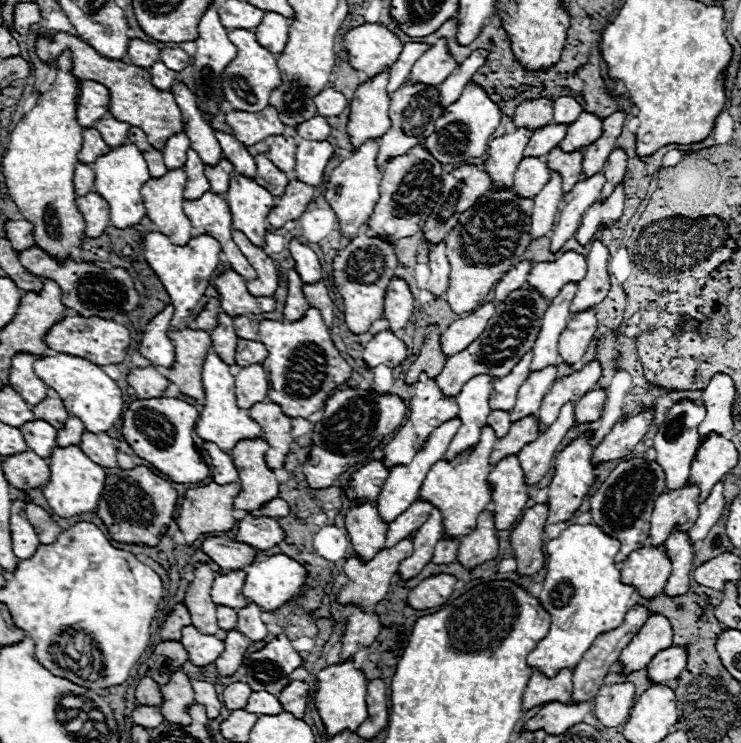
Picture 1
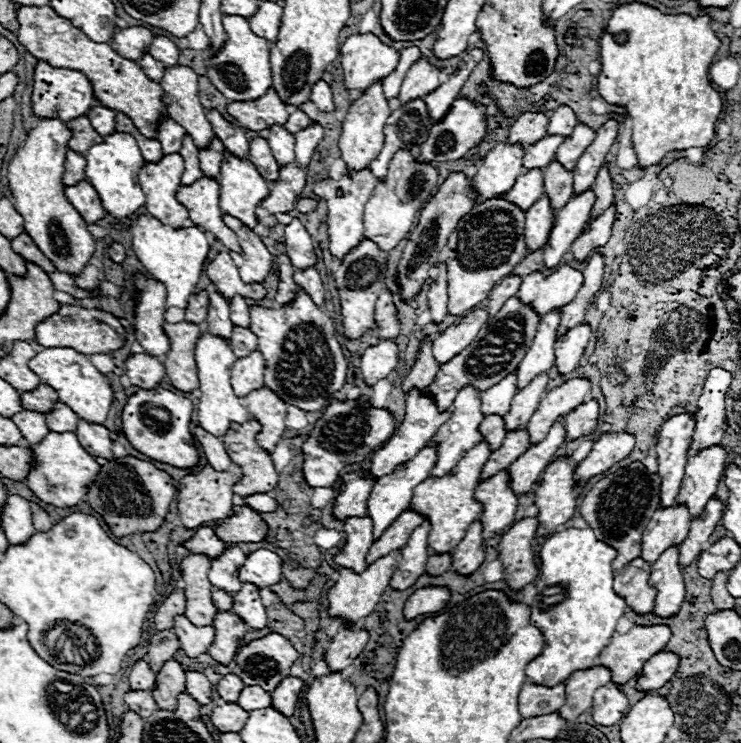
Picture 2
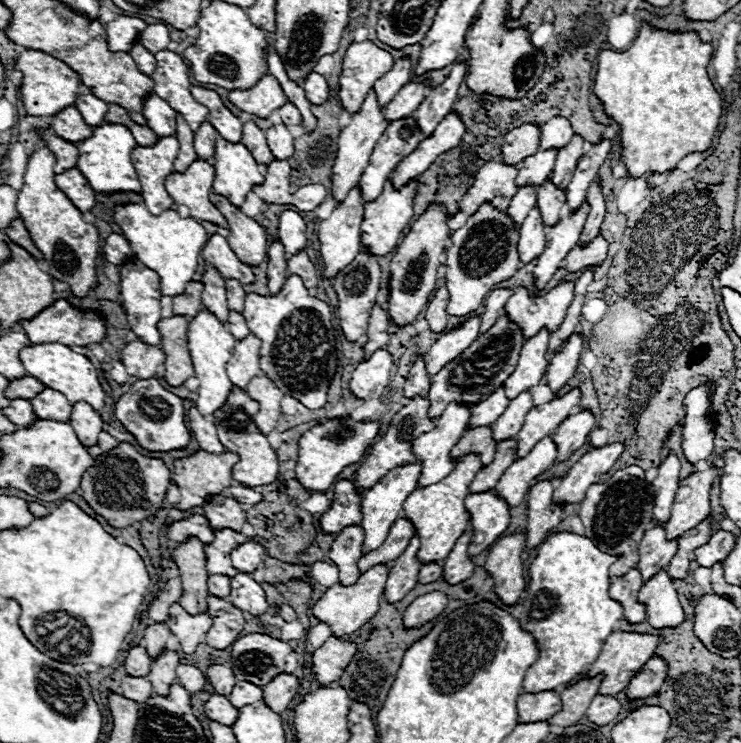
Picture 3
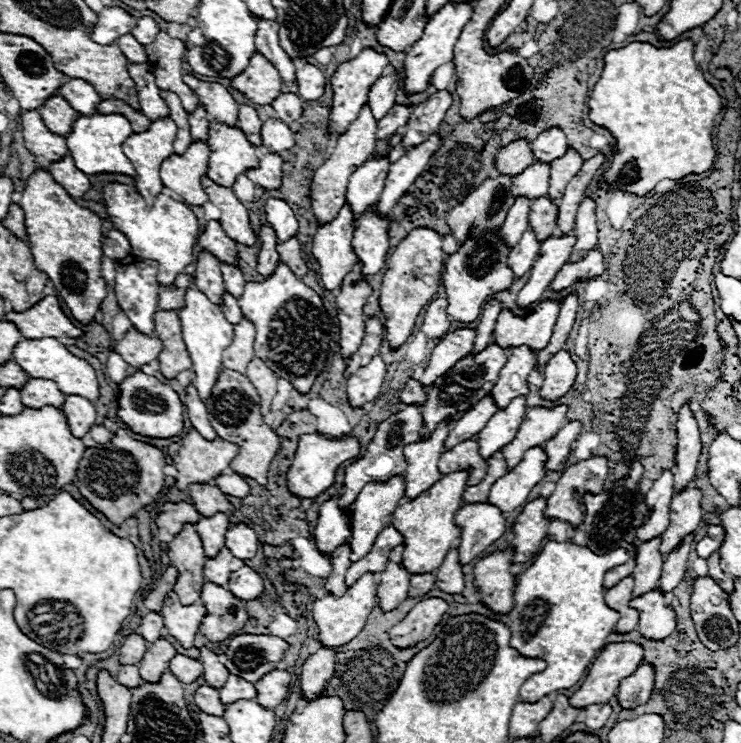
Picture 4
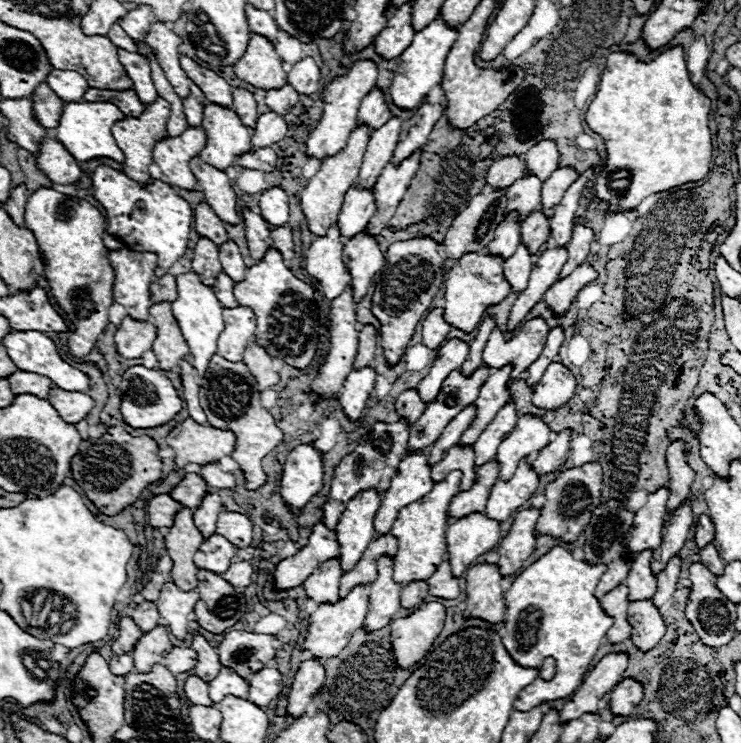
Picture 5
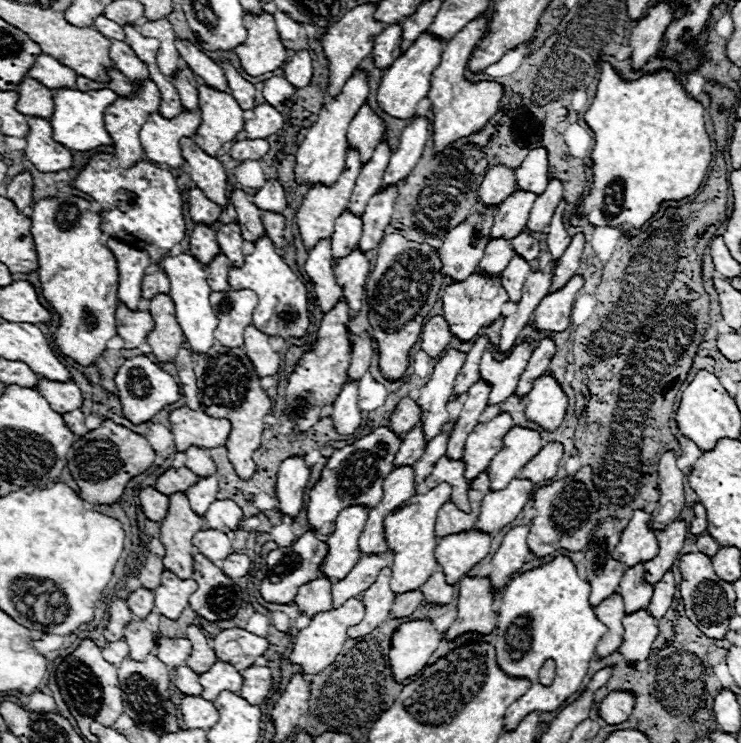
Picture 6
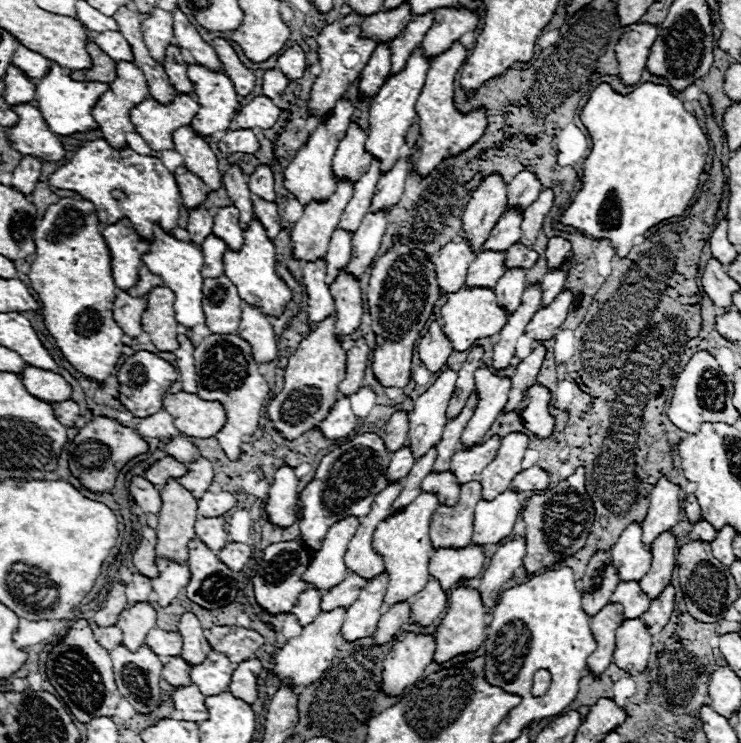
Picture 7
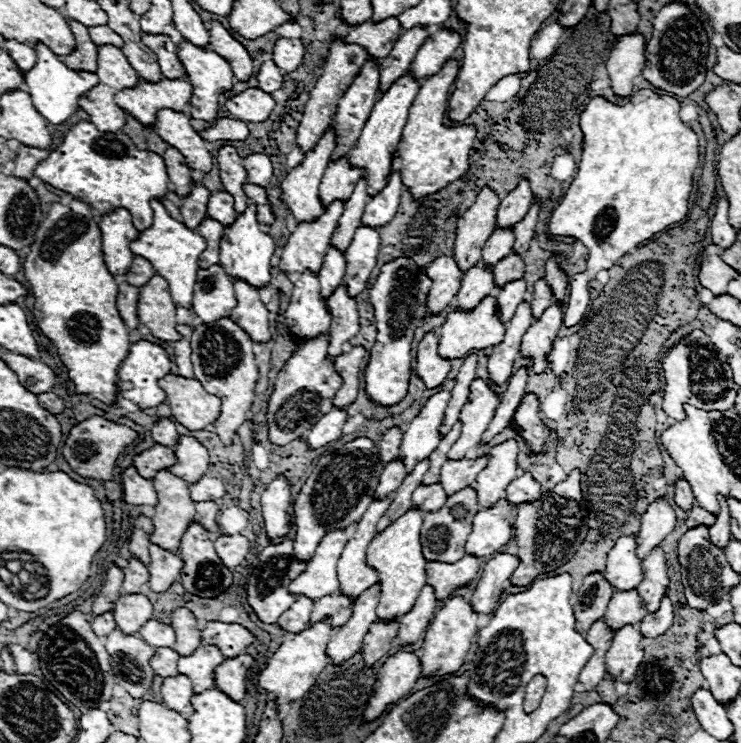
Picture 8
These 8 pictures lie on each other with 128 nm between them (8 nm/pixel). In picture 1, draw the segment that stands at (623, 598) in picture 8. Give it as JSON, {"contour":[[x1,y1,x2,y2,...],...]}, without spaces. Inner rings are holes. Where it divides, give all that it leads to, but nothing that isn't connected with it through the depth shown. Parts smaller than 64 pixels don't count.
{"contour":[[684,486,658,496,650,518,650,546,662,546,674,528,690,530,698,518,698,488]]}

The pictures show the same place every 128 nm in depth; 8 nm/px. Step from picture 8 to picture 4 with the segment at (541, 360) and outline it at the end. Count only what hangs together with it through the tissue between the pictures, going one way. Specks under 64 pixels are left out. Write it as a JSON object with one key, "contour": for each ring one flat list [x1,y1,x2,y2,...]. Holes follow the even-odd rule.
{"contour":[[590,250,590,254,574,264,564,264,562,270,558,272,558,276,554,278,554,282,550,284,550,290,560,292,570,288,574,282,580,280,590,280,596,276,604,274,604,260,602,260,602,252,600,250]]}

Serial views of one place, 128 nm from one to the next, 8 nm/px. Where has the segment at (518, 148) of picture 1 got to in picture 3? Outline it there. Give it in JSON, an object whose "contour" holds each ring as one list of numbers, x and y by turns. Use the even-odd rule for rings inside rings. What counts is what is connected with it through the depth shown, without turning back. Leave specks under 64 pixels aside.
{"contour":[[486,162,478,174,470,190,464,194,464,198,458,202,458,210,466,216,474,214,478,206,490,202,496,210,508,210,512,196,516,194,516,180,518,170,516,166,506,166,500,162]]}

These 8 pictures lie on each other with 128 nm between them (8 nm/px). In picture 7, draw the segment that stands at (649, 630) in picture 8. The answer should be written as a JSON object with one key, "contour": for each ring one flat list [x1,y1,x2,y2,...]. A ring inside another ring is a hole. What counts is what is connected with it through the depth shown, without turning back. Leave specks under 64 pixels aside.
{"contour":[[666,586,666,590,662,590,662,594,650,602,650,608,646,610,646,614,642,614,642,620,646,622,648,628,652,626,666,626,666,622,670,622,672,616,672,608,674,608,674,586]]}

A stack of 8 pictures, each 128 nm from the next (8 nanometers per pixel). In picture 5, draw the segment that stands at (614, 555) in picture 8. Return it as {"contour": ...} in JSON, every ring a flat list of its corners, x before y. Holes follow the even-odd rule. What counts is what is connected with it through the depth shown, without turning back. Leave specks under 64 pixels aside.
{"contour":[[660,488,654,494,648,494,648,502,636,512,634,526,622,540,630,558,642,550,656,550,662,542,662,526,666,520,668,496,668,488]]}

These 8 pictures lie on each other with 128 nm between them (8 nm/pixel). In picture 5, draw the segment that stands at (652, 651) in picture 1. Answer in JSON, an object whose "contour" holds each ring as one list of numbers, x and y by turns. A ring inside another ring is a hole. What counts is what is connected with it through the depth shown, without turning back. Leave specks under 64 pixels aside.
{"contour":[[608,654,604,656,584,678,582,686,568,698,564,708,560,710,562,722,570,722,580,718,584,712,596,712,596,702,610,692,620,680,622,672,628,666,628,654]]}

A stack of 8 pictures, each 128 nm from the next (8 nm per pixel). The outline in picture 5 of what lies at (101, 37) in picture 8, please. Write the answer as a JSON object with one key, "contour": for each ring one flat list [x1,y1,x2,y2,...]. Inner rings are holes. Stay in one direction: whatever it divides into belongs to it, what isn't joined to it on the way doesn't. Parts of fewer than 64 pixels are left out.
{"contour":[[118,48,118,58,120,58,124,70,128,72,128,78,134,84,134,92,138,94,142,104,150,104,158,94,156,94,156,88,154,88,152,78,150,78,148,60,138,52,128,52,122,48]]}

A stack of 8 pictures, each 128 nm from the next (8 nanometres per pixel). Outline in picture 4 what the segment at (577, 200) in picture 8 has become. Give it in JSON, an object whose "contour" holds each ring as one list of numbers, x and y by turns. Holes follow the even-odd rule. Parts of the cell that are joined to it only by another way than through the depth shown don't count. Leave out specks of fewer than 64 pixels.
{"contour":[[680,40,670,48,654,48,644,42,632,42,620,50,610,50,604,56,604,70,588,100,590,120,606,128,614,136,618,148,602,176,604,182,608,182,614,190,646,196,660,180,680,180,688,174,702,174,710,170,716,156,712,126,720,108,722,102,718,92,704,80,694,62,692,40]]}

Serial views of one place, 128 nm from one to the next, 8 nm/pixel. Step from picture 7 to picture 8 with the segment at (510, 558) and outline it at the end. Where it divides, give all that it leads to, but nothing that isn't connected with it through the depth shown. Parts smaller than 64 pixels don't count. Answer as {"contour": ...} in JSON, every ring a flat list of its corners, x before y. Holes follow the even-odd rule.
{"contour":[[498,554,492,558,484,570,482,576,474,588,474,596,470,600,470,606,478,614,492,614,498,608,500,594,504,592,508,578,518,566,518,558,512,554]]}

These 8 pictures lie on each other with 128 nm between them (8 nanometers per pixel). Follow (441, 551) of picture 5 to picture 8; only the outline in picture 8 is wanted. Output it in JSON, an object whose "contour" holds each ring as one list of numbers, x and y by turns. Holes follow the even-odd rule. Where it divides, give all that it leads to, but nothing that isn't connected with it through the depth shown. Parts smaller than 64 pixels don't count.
{"contour":[[408,510,400,518,396,518,386,530,376,534,366,550,366,566,378,570,378,582,382,586,380,604,378,604,378,620,400,618,410,612,414,606,420,590,426,586,426,560,422,556,420,546,420,526,422,526,422,512]]}

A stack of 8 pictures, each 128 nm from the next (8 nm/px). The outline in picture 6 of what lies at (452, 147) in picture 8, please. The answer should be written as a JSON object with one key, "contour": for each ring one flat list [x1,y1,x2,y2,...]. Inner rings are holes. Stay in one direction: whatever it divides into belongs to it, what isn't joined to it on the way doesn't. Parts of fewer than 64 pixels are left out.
{"contour":[[484,14,476,20,472,20,468,26,464,26,452,40,444,44,444,52,440,58,438,68,434,70,430,78,430,90,428,100,432,104,432,136,434,136,434,150,446,150,450,144,454,144,460,138,468,138,476,132,480,132,486,122,492,118,492,114,498,110,500,98,502,98,502,86,496,82,478,82,470,84,464,78,466,64,480,42,480,38,486,34,488,22]]}

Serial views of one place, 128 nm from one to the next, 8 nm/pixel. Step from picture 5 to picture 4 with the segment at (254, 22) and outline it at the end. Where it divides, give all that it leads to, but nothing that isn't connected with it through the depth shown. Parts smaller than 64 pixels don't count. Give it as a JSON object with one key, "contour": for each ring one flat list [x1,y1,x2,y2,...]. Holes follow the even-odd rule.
{"contour":[[258,18,258,34,254,36,254,40,256,40,256,48,278,68,282,80,290,84,290,92,296,94,298,92,296,82,294,82,294,70,296,68,294,68,292,60,288,58,288,54,280,46,278,30,276,30,274,20]]}

